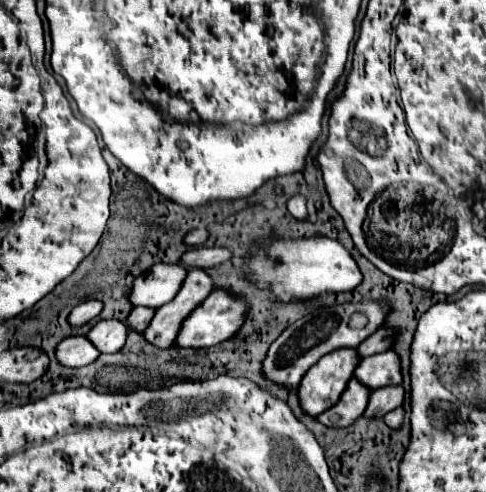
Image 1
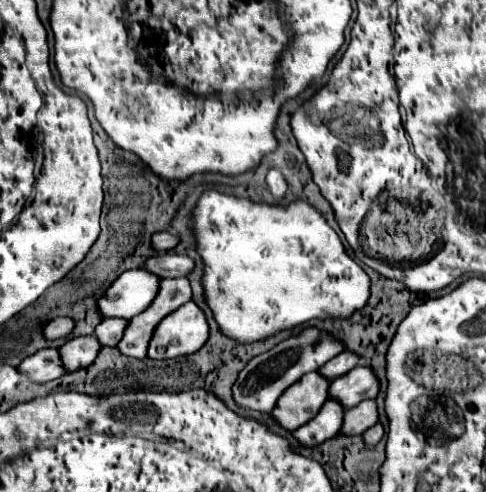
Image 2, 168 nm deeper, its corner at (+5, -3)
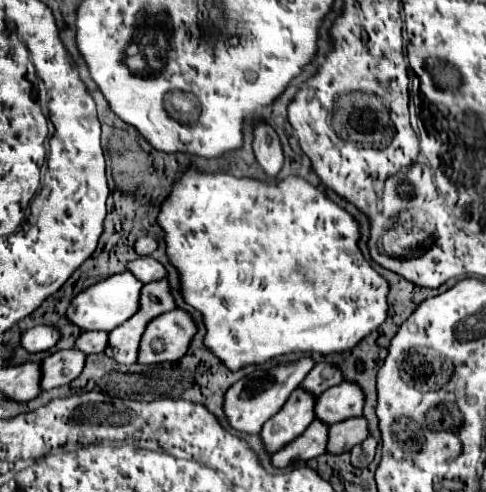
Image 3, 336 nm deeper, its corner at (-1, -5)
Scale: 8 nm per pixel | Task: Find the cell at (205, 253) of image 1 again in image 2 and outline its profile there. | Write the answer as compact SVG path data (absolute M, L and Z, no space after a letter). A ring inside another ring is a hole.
M162 252L148 258L144 268L158 274L160 278L178 278L178 276L188 276L194 270L194 260L190 256Z

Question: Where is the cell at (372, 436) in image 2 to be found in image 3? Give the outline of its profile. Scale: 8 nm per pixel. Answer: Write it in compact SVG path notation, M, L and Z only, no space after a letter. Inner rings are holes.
M368 436L364 442L356 444L350 450L350 462L352 462L352 466L366 468L374 460L374 452L376 452L376 440L372 436Z

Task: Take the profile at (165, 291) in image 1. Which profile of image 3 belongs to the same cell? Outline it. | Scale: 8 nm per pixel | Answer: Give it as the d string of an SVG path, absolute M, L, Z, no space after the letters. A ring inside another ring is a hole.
M128 270L120 272L120 274L112 274L106 280L100 280L98 284L92 284L92 286L84 288L82 292L78 292L66 310L66 318L74 326L78 326L82 332L86 332L86 330L110 332L136 314L142 286L144 284L140 280L136 280Z

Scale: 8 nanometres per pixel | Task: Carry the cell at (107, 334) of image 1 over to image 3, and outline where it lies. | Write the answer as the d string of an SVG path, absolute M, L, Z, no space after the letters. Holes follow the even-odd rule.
M76 348L60 350L60 352L54 352L54 354L46 356L40 362L42 392L64 386L64 384L70 384L82 372L84 362L86 362L86 354L78 352Z

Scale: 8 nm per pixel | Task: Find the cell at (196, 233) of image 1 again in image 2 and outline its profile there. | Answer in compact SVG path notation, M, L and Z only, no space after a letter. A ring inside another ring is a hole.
M158 232L152 236L152 246L158 250L158 252L164 252L164 250L172 250L180 244L180 238L176 234L170 234L170 232Z

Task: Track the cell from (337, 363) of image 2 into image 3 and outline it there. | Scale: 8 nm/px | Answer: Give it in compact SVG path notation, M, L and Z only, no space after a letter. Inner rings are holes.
M320 362L308 372L308 376L302 380L300 388L318 398L324 390L328 390L330 386L336 386L340 382L342 382L342 372L328 362Z

